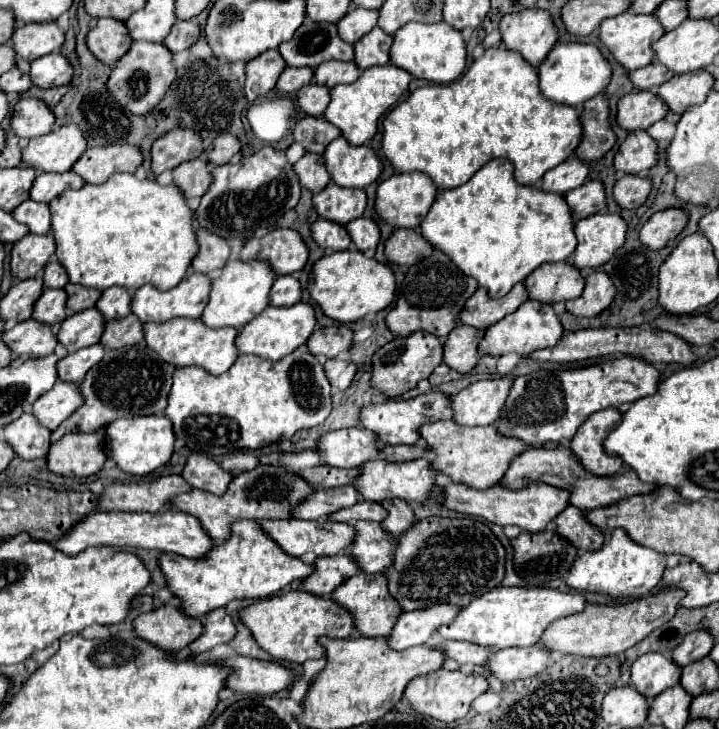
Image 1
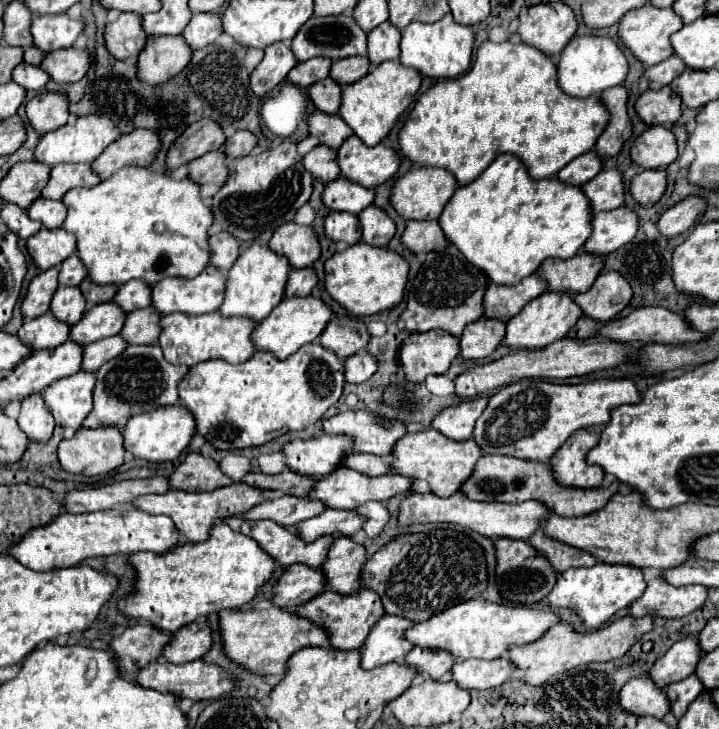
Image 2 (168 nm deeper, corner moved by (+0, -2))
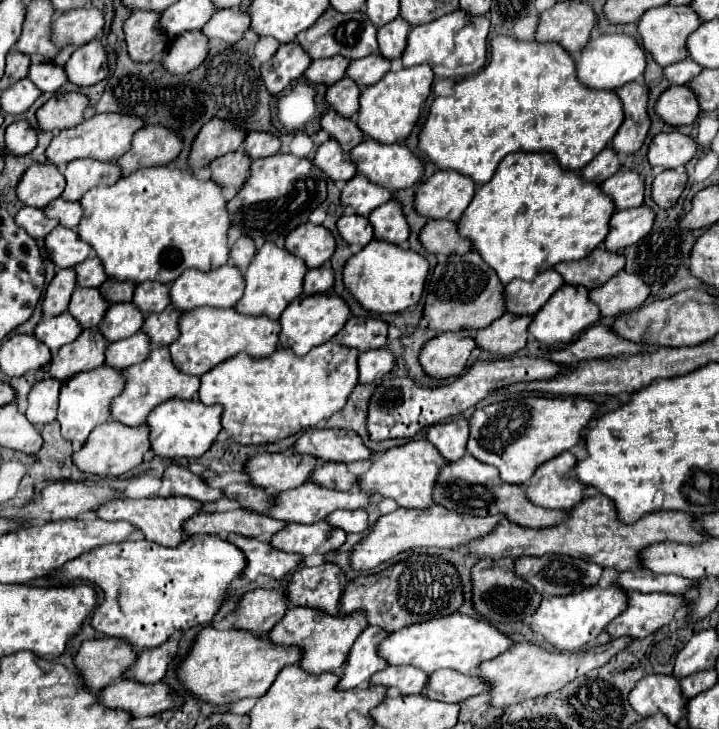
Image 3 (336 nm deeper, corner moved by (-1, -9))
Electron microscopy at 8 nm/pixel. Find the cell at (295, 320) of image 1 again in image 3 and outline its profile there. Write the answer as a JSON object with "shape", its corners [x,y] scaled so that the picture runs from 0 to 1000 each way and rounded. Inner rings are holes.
{"shape":[[[437,403],[437,406],[417,406],[389,433],[389,461],[387,475],[403,477],[412,486],[428,486],[437,475],[456,469],[465,458],[476,453],[487,433],[487,422],[481,414],[467,403]]]}

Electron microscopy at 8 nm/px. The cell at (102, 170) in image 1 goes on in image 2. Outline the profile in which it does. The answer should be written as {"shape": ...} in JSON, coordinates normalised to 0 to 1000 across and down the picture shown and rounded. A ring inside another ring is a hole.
{"shape":[[[191,177],[177,185],[168,185],[157,193],[135,221],[129,221],[129,232],[135,232],[140,246],[152,246],[160,235],[188,226],[204,229],[216,221],[224,204],[224,191],[210,177]]]}

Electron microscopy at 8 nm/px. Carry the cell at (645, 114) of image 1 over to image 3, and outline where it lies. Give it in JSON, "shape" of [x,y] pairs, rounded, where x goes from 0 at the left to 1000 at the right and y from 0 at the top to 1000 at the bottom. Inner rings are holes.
{"shape":[[[932,118],[912,137],[910,154],[932,173],[962,170],[974,148],[957,118]]]}

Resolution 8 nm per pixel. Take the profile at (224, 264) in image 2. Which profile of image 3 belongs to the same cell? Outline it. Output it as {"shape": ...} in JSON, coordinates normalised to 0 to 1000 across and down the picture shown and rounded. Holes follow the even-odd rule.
{"shape":[[[334,324],[320,340],[320,357],[334,373],[342,373],[348,357],[353,354],[353,346],[356,346],[353,332],[348,326],[342,326],[342,324]]]}

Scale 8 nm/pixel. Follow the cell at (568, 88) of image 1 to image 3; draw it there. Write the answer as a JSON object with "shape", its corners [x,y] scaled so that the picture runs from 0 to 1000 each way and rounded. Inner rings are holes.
{"shape":[[[840,47],[815,60],[807,74],[801,74],[801,104],[815,121],[829,123],[857,123],[873,112],[893,104],[898,93],[898,80],[893,63],[871,47]]]}

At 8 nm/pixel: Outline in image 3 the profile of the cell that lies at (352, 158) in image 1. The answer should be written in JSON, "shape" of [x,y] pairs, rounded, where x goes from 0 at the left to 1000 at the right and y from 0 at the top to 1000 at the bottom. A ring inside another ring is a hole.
{"shape":[[[506,192],[487,209],[495,236],[509,241],[517,252],[542,263],[573,255],[587,241],[587,222],[556,198],[526,198]]]}

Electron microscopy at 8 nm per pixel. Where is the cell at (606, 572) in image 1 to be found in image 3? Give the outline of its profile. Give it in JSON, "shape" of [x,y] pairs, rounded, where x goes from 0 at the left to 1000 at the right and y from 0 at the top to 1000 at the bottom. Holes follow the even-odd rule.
{"shape":[[[829,801],[829,804],[812,807],[807,812],[796,812],[793,818],[757,820],[751,834],[740,845],[737,859],[743,867],[762,875],[776,892],[798,894],[798,892],[807,892],[809,886],[815,886],[818,881],[829,878],[832,870],[843,864],[843,856],[848,856],[848,850],[854,850],[860,842],[865,842],[871,837],[871,823],[873,823],[871,809],[857,801],[848,801],[843,807]]]}

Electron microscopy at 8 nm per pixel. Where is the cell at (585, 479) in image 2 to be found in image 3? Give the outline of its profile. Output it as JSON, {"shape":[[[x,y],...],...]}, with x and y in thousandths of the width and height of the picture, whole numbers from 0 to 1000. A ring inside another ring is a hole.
{"shape":[[[782,620],[748,639],[732,667],[734,686],[757,697],[796,697],[809,689],[815,664],[807,658],[787,658],[787,647],[793,647],[801,634],[804,628],[796,620]]]}

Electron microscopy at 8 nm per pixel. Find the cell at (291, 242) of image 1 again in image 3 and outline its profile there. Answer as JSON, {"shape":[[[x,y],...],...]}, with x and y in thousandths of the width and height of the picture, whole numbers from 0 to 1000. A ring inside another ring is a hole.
{"shape":[[[426,305],[398,324],[395,337],[403,348],[420,354],[426,368],[442,368],[459,357],[467,332],[465,324],[451,310]]]}

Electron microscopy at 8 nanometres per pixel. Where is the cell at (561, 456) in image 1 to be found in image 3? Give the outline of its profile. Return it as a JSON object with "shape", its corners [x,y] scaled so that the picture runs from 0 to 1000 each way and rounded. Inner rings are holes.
{"shape":[[[648,623],[637,634],[629,634],[615,642],[609,661],[604,667],[604,689],[615,691],[618,697],[626,697],[631,702],[648,702],[656,708],[679,708],[679,705],[704,705],[707,713],[734,722],[734,724],[762,724],[771,719],[779,719],[787,711],[790,700],[762,700],[748,697],[745,691],[737,691],[726,680],[726,667],[704,664],[693,653],[693,642],[670,636],[668,631],[659,631],[659,626]]]}

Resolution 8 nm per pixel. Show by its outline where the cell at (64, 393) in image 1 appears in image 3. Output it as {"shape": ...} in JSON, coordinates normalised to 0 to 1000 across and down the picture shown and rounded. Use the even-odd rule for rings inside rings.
{"shape":[[[136,502],[125,510],[111,510],[108,516],[100,516],[92,521],[83,532],[83,560],[81,560],[81,579],[86,584],[86,598],[97,606],[120,606],[122,595],[153,576],[153,551],[159,543],[164,543],[172,532],[172,519],[167,508],[159,508],[153,502]]]}

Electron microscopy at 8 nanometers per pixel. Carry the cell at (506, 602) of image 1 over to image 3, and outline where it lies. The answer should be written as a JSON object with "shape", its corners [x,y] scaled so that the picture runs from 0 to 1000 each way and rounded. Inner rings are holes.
{"shape":[[[626,842],[587,856],[570,856],[554,867],[545,867],[529,886],[526,894],[540,905],[542,914],[573,911],[601,925],[612,916],[626,916],[640,925],[656,925],[673,905],[690,903],[715,886],[712,872],[695,867],[676,850],[656,848],[651,842]]]}

